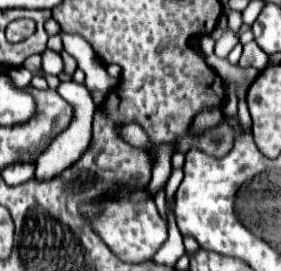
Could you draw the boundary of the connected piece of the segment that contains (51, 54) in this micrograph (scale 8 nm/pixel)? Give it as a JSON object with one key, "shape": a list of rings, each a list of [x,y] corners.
{"shape":[[[46,49],[44,55],[42,55],[42,69],[48,75],[60,75],[60,73],[64,73],[64,61],[56,51]]]}

